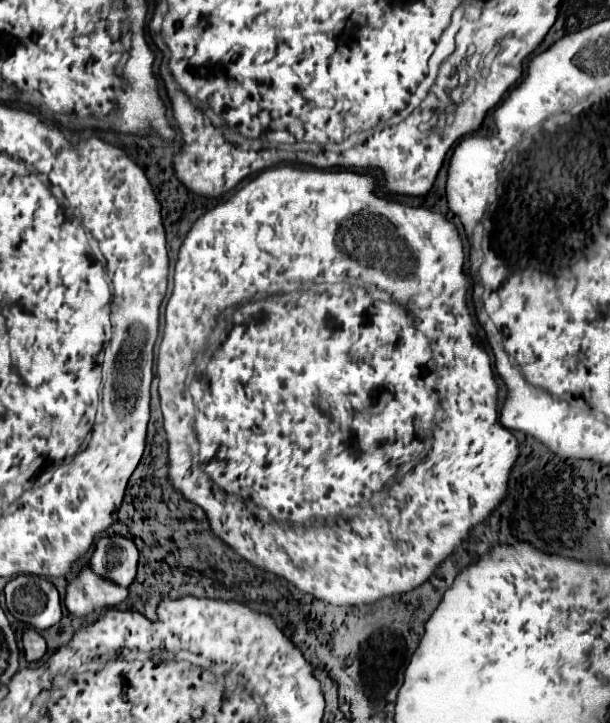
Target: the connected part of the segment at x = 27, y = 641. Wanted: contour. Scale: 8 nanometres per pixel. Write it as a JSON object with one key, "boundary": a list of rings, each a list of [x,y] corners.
{"boundary":[[[24,628],[22,646],[24,646],[24,656],[28,662],[38,662],[46,652],[46,642],[34,628]]]}

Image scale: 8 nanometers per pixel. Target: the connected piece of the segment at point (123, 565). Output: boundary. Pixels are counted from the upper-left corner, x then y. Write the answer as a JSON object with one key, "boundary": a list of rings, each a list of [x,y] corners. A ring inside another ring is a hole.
{"boundary":[[[104,536],[96,542],[90,566],[96,574],[120,586],[130,586],[136,576],[136,546],[124,536]]]}

